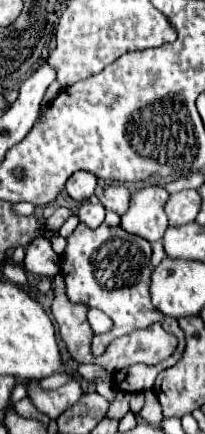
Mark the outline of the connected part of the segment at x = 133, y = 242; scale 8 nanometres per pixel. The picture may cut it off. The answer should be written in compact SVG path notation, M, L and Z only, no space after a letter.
M79 224L75 228L75 232L67 238L67 248L61 256L61 272L63 272L65 284L67 284L67 296L71 302L83 302L87 306L95 306L95 308L103 310L115 324L109 334L101 334L95 338L93 354L103 354L115 338L129 334L129 332L135 332L139 328L149 328L155 322L161 322L161 326L165 326L167 332L177 336L177 340L179 340L177 350L165 362L161 362L157 366L133 364L126 370L118 371L113 375L117 385L112 386L116 391L132 394L151 390L157 374L161 370L173 366L181 358L183 348L185 348L185 338L183 338L183 330L179 328L179 324L173 318L165 318L161 312L157 312L151 306L151 298L149 298L151 244L143 238L127 234L121 226L101 224L99 228L91 230L85 224Z

